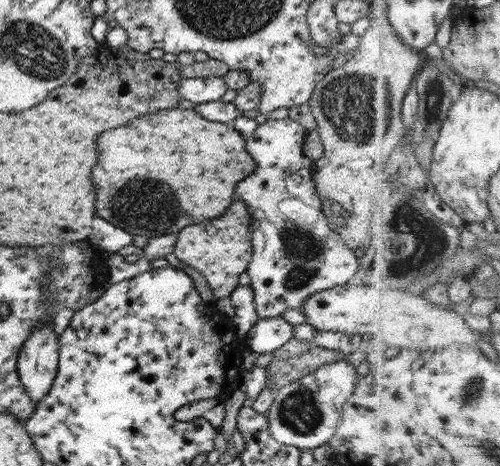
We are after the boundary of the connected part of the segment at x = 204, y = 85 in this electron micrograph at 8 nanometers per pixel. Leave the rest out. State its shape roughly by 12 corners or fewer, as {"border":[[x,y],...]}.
{"border":[[220,77],[181,78],[177,96],[199,103],[219,101],[227,87]]}

